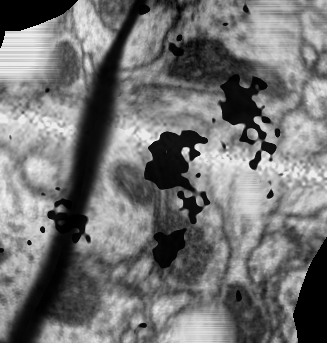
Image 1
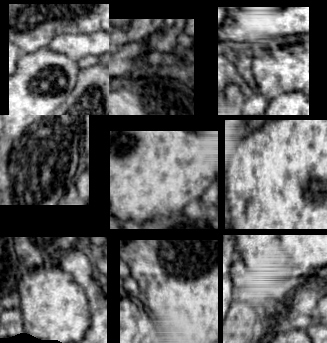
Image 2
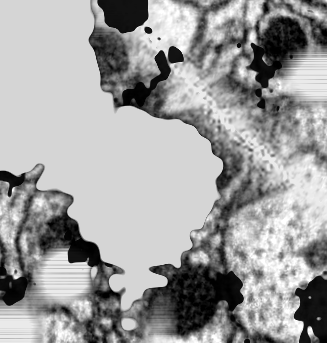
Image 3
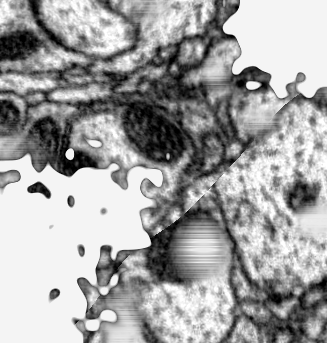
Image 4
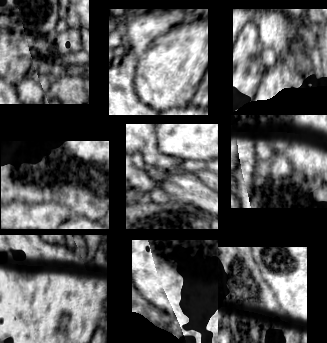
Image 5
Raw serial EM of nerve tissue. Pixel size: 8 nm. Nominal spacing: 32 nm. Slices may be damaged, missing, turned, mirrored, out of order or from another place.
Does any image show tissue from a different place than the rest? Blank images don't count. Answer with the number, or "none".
none

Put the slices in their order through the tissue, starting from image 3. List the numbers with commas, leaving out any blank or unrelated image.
3, 1, 5, 2, 4

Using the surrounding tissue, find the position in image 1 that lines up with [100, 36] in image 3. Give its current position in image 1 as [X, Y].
[190, 46]

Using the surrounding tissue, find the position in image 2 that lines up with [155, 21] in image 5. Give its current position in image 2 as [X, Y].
[69, 257]

